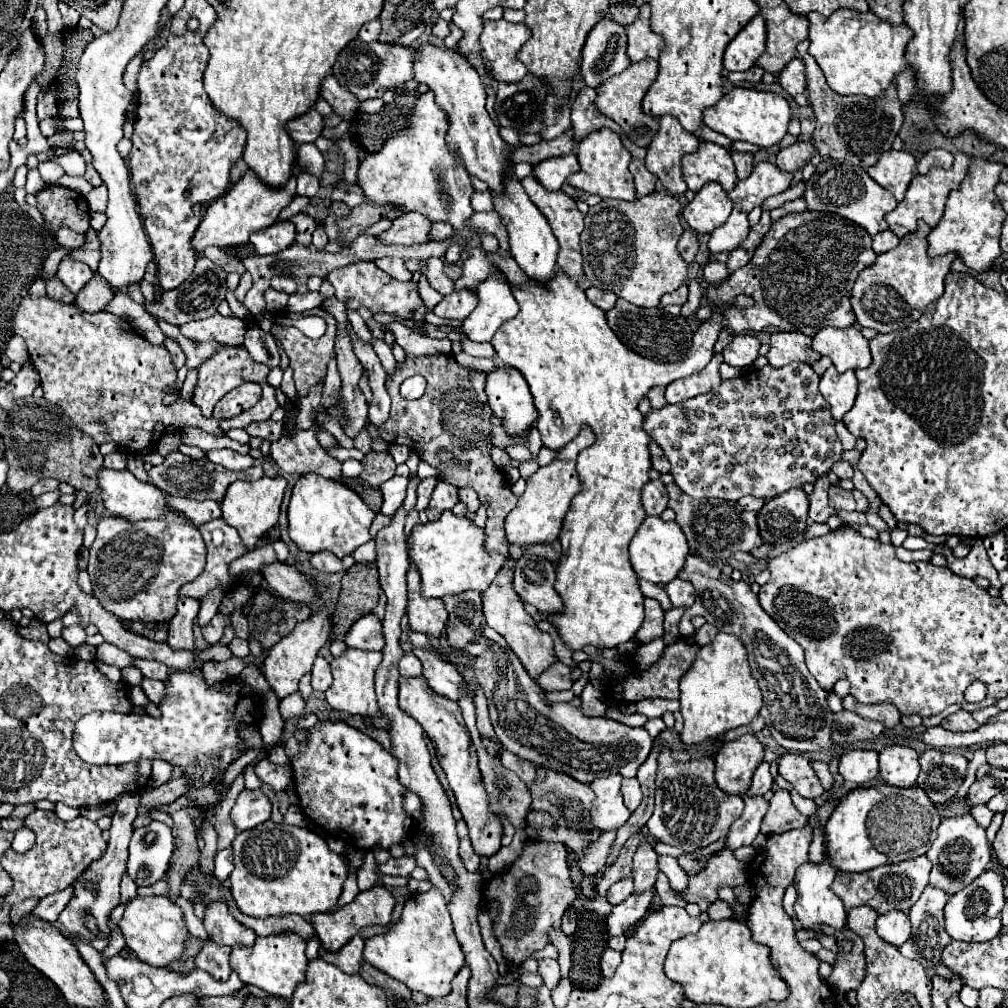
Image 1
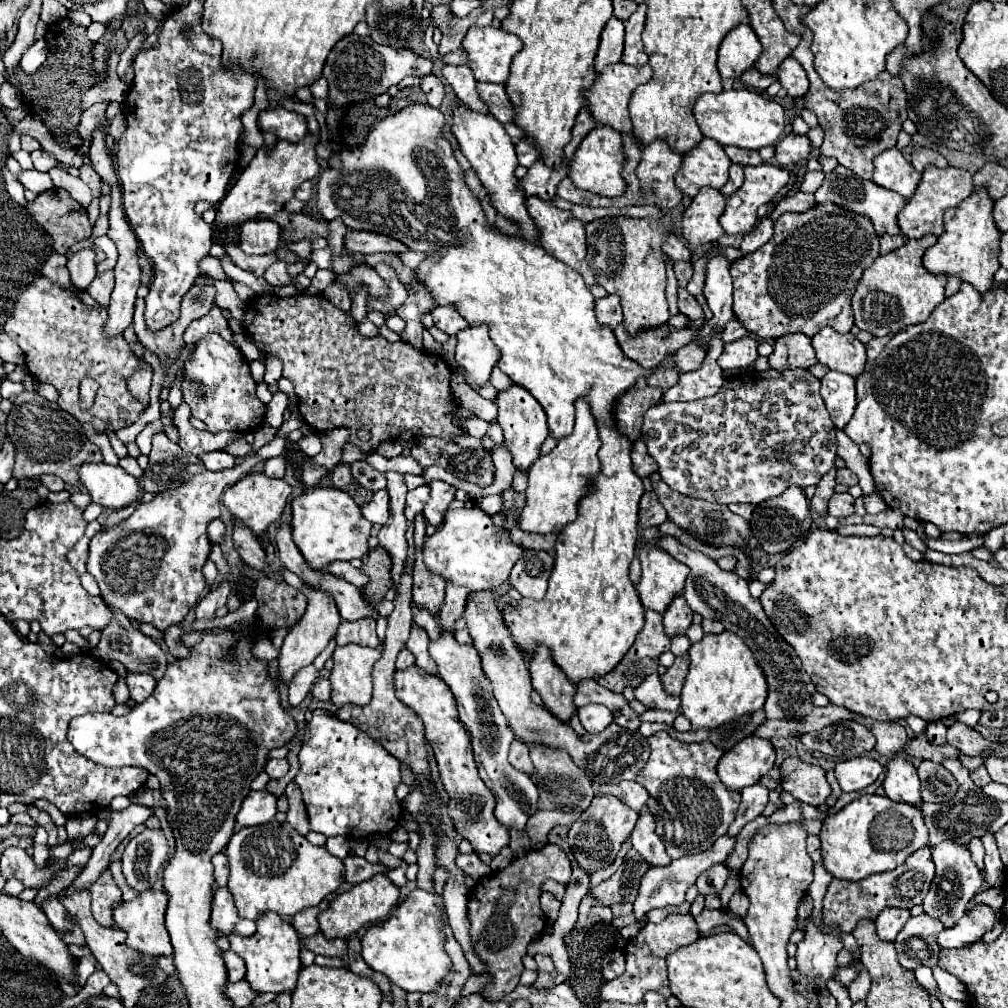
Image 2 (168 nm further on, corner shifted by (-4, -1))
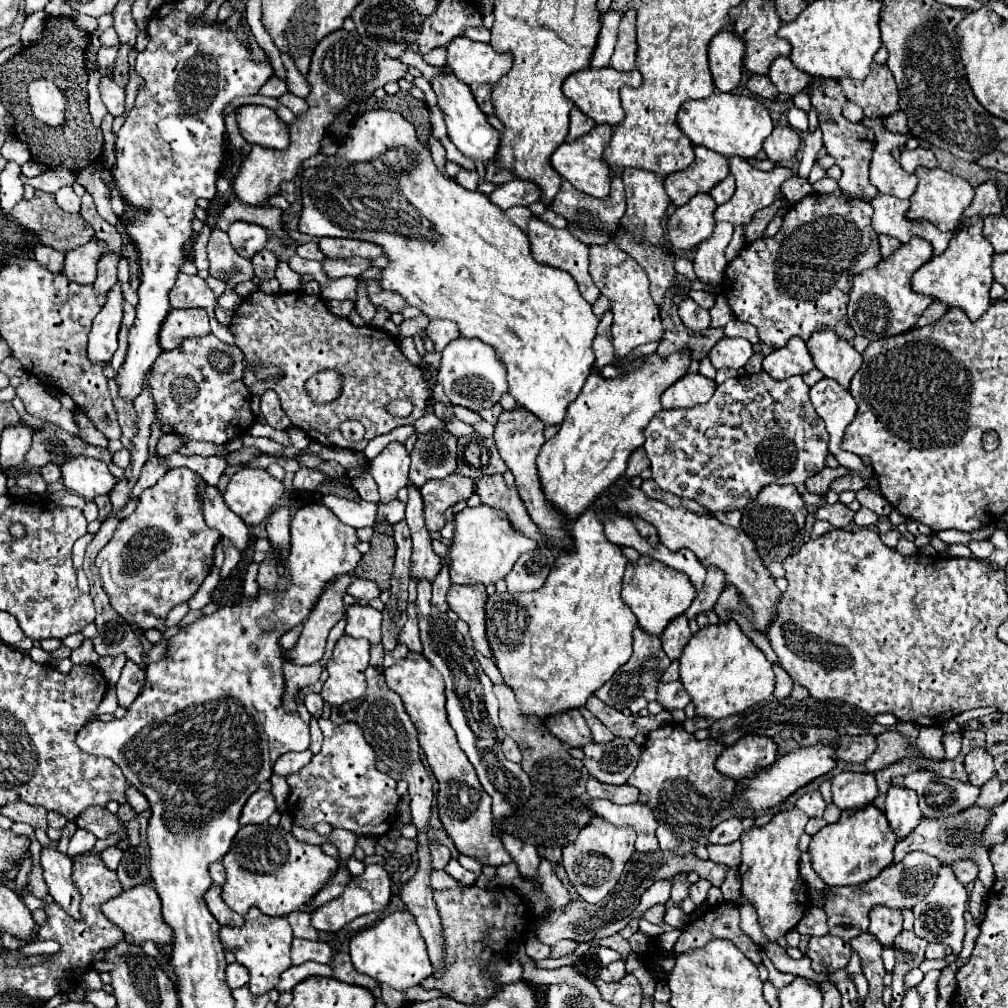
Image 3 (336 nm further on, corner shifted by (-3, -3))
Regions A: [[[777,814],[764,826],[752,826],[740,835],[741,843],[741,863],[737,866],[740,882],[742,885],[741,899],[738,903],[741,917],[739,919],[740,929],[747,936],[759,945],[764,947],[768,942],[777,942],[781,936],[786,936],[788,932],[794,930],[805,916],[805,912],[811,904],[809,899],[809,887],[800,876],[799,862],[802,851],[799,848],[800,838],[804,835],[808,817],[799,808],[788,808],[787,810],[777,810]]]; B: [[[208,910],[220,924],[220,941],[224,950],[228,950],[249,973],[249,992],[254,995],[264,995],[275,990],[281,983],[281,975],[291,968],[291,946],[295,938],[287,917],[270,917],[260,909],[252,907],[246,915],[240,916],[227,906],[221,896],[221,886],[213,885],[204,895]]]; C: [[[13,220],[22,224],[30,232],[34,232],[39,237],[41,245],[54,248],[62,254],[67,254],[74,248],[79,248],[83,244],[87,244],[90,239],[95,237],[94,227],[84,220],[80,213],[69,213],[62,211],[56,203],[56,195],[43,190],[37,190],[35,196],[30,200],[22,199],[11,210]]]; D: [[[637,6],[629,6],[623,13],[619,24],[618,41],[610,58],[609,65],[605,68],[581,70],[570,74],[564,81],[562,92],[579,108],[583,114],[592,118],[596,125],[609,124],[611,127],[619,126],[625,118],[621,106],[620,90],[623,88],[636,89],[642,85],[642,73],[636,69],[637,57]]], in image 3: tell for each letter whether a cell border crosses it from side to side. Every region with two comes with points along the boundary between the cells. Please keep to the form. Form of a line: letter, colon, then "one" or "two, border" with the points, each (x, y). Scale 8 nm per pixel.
A: two, border (741, 897), (753, 907), (759, 928), (767, 940)
B: two, border (243, 916), (244, 923), (241, 926), (221, 926)
C: one
D: two, border (609, 65), (619, 70), (635, 69)

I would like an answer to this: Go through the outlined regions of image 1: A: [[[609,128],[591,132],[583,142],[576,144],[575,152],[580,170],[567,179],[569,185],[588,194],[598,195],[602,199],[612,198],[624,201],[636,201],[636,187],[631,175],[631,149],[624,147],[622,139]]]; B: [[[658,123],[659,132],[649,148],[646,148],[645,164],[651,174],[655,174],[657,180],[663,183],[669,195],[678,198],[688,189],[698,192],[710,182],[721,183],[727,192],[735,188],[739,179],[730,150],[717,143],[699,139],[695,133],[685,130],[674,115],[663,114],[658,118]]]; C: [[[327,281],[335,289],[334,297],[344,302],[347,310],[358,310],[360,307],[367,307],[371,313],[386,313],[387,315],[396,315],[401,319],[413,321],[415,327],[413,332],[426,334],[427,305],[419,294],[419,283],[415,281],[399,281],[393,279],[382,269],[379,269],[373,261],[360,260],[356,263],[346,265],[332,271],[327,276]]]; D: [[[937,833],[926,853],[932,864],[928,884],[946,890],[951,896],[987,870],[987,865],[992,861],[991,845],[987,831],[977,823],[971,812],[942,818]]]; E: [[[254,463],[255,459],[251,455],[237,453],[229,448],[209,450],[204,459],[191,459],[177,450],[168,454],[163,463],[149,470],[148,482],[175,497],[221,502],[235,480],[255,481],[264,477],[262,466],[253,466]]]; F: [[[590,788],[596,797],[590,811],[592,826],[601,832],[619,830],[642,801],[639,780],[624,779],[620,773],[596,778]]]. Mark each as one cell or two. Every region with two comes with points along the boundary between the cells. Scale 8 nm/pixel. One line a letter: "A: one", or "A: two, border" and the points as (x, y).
A: one
B: two, border (702, 140), (695, 151), (687, 153), (681, 159), (681, 173), (688, 188)
C: one
D: one
E: two, border (206, 458), (230, 469), (244, 469), (252, 466)
F: two, border (624, 779), (621, 782), (620, 792), (623, 803), (631, 811)

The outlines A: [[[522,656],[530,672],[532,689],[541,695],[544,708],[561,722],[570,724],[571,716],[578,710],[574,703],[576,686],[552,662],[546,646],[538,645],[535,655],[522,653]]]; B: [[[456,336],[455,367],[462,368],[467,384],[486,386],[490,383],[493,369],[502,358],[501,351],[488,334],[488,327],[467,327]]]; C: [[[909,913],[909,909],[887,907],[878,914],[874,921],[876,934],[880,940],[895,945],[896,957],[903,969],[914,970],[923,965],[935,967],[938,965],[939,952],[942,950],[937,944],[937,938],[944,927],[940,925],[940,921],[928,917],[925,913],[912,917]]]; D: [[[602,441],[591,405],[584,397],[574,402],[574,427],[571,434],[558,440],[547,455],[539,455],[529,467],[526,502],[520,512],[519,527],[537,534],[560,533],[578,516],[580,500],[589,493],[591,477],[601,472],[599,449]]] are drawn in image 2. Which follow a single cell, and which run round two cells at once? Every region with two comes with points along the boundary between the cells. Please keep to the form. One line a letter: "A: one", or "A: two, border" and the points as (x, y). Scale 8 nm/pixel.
A: one
B: one
C: two, border (910, 916), (904, 922), (892, 942)
D: one

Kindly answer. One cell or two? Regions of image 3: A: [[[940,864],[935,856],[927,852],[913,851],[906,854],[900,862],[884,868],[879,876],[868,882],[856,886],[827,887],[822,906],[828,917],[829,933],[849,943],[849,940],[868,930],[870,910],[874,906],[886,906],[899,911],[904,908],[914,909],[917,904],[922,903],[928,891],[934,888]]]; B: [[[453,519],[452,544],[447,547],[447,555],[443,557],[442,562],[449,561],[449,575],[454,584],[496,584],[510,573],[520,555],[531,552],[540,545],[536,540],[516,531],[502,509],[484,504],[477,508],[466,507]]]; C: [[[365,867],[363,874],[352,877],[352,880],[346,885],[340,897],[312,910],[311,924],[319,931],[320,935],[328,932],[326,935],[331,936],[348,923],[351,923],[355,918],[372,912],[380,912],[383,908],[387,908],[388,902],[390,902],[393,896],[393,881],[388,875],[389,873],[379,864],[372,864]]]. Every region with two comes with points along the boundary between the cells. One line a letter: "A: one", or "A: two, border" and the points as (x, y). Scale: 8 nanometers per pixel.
A: one
B: one
C: one

